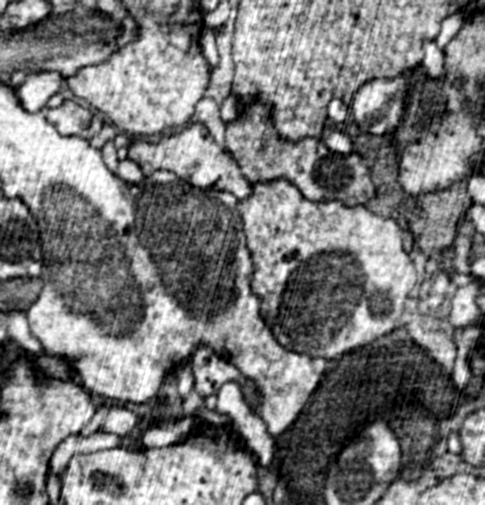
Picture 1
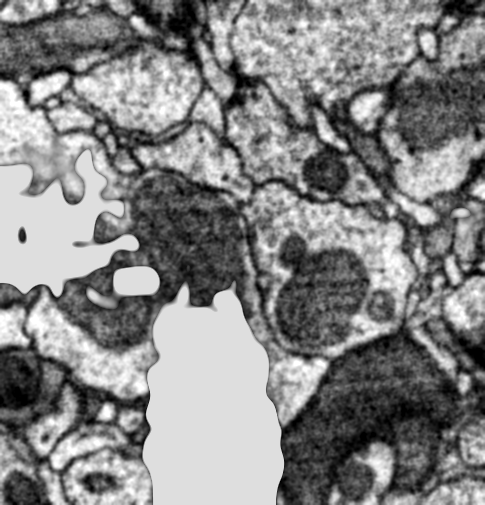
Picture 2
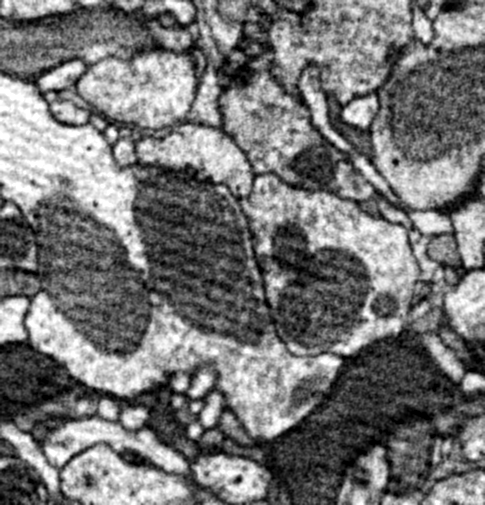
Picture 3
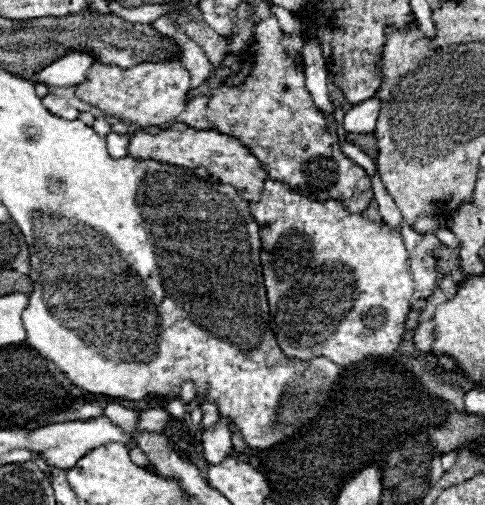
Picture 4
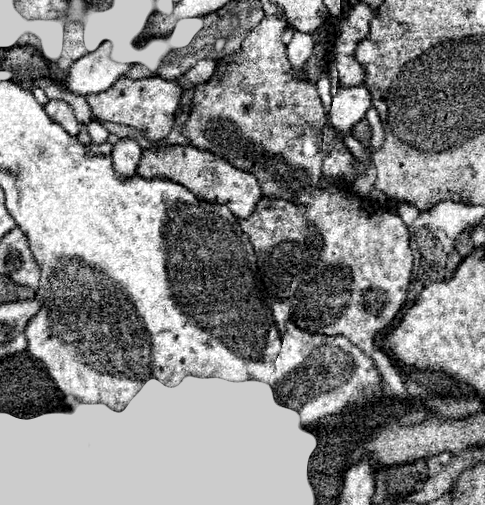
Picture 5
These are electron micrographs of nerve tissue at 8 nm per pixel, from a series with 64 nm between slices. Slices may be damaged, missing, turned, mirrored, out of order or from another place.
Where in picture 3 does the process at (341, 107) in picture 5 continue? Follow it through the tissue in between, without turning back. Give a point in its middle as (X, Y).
(359, 112)

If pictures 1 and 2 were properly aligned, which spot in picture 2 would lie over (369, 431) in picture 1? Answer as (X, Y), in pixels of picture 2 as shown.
(369, 431)

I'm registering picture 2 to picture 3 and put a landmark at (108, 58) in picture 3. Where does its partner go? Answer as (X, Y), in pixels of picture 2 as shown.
(108, 62)

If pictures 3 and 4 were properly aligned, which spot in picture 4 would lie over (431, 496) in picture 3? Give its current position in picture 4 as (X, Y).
(434, 504)

